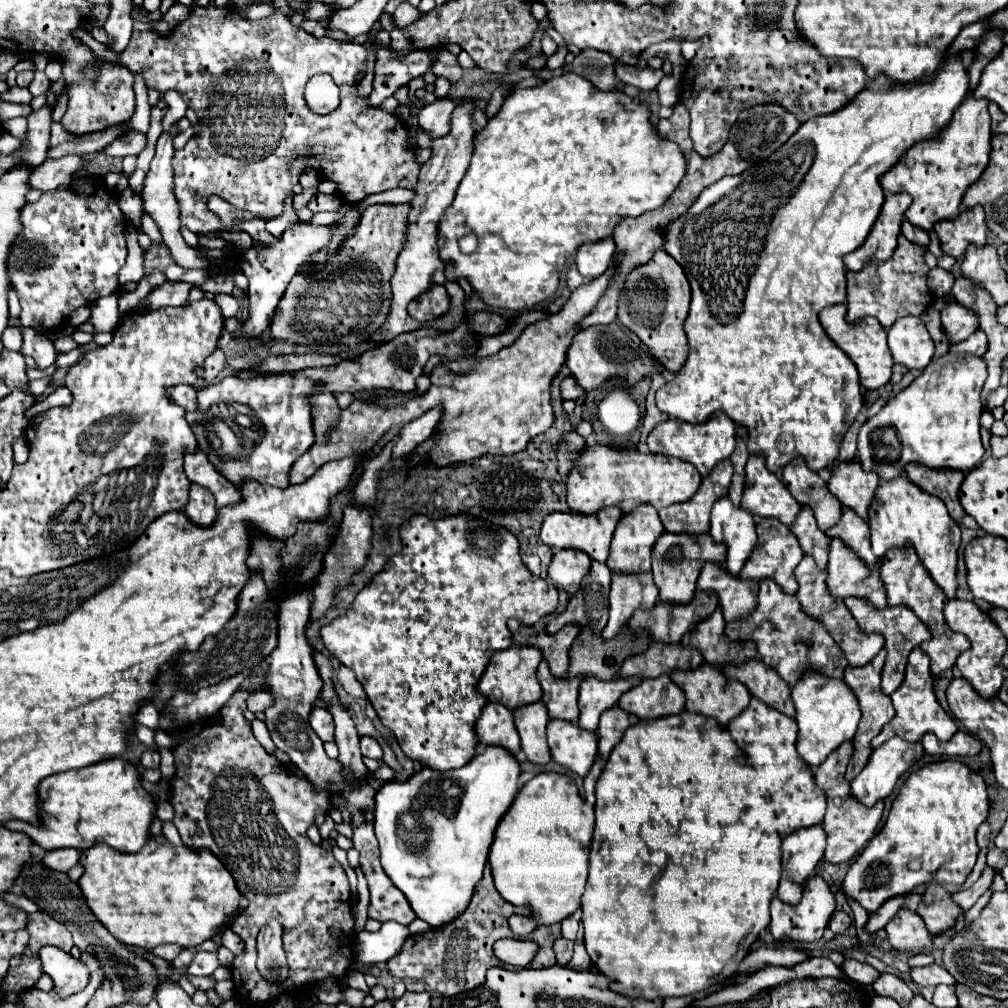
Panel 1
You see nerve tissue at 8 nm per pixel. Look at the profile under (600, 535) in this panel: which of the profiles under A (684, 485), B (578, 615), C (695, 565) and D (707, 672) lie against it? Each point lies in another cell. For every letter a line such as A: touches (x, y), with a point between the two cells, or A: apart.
A: touches (598, 510)
B: touches (599, 561)
C: apart
D: apart

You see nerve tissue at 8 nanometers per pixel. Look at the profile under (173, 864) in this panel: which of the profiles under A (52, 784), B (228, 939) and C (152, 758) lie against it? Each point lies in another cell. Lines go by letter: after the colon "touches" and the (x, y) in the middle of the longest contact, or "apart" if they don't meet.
A: touches (116, 849)
B: touches (223, 930)
C: apart

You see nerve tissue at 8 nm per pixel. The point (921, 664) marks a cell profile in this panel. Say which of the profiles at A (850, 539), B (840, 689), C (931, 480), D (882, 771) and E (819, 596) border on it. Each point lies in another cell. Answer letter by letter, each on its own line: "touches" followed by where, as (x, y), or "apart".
A: apart
B: apart
C: apart
D: touches (899, 738)
E: apart

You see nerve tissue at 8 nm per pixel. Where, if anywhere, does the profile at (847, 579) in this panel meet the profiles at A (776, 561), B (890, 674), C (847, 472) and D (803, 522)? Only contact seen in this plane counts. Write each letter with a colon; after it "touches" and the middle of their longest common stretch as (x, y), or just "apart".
A: apart
B: touches (867, 600)
C: apart
D: touches (827, 553)

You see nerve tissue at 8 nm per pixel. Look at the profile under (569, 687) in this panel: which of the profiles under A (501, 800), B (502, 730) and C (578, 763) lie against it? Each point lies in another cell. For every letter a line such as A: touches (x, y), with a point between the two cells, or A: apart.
A: apart
B: apart
C: touches (564, 719)

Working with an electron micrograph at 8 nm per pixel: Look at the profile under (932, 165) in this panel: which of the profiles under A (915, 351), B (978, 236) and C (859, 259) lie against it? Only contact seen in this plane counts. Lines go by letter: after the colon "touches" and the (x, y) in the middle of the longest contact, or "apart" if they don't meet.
A: apart
B: touches (947, 219)
C: touches (907, 194)

